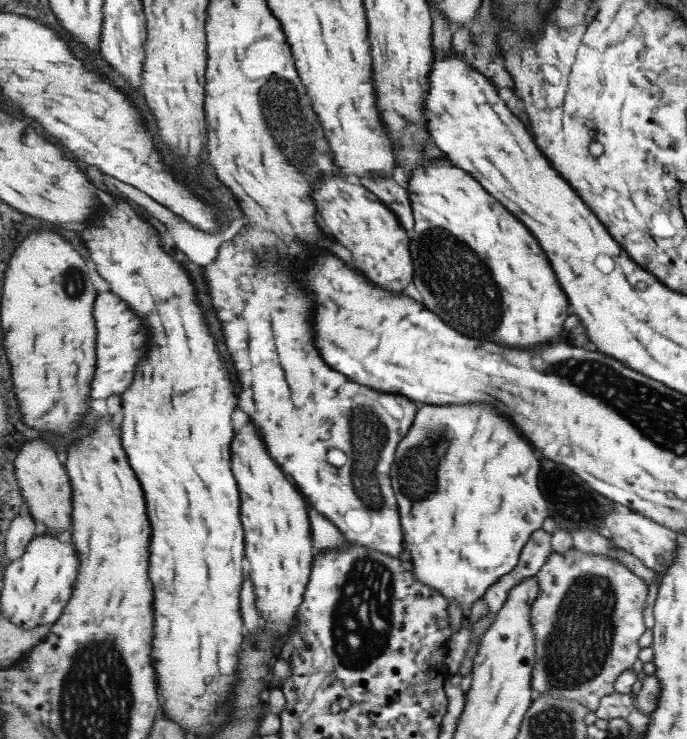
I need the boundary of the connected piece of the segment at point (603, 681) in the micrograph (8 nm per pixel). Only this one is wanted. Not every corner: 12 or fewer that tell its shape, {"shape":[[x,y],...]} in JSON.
{"shape":[[575,546],[536,575],[535,697],[595,712],[639,660],[649,585]]}

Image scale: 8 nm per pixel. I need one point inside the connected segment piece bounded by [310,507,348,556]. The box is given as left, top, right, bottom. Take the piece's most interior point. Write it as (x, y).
(327, 535)

